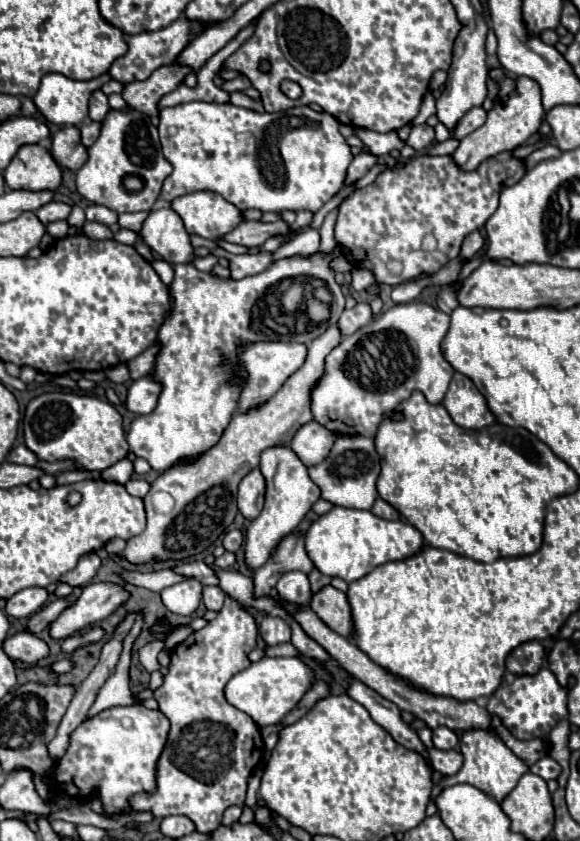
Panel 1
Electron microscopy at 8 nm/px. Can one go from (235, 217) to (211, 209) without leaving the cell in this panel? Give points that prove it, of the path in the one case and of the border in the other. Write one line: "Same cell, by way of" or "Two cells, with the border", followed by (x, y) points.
Same cell, by way of (222, 219)

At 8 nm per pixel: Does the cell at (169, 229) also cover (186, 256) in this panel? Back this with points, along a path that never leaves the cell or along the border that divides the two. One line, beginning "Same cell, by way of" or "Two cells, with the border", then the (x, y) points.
Same cell, by way of (175, 242)

